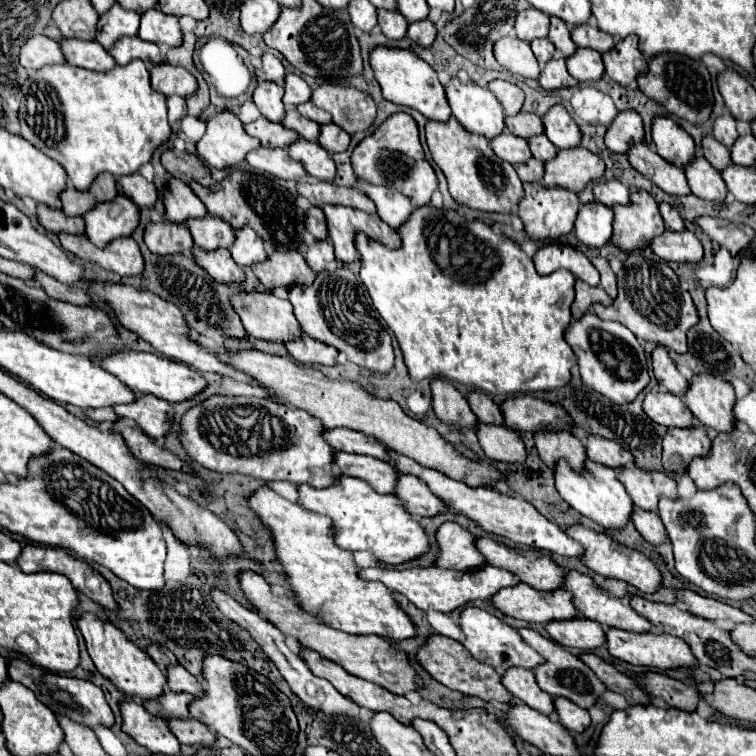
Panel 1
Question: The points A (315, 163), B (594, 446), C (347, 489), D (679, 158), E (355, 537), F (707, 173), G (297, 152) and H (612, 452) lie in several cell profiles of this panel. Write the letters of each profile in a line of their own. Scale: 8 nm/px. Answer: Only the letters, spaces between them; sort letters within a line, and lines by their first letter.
A G
B H
C E
D
F

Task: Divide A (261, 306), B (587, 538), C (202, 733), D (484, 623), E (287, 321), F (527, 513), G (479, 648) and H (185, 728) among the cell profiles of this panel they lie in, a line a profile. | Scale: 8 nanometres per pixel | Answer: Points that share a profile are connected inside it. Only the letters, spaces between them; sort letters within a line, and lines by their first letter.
A E
B
C H
D G
F

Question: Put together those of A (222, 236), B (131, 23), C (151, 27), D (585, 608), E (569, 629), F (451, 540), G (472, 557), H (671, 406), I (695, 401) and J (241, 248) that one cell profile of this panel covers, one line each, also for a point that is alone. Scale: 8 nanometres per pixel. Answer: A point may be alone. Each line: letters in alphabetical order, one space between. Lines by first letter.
A
B
C
D
E
F G
H
I
J

